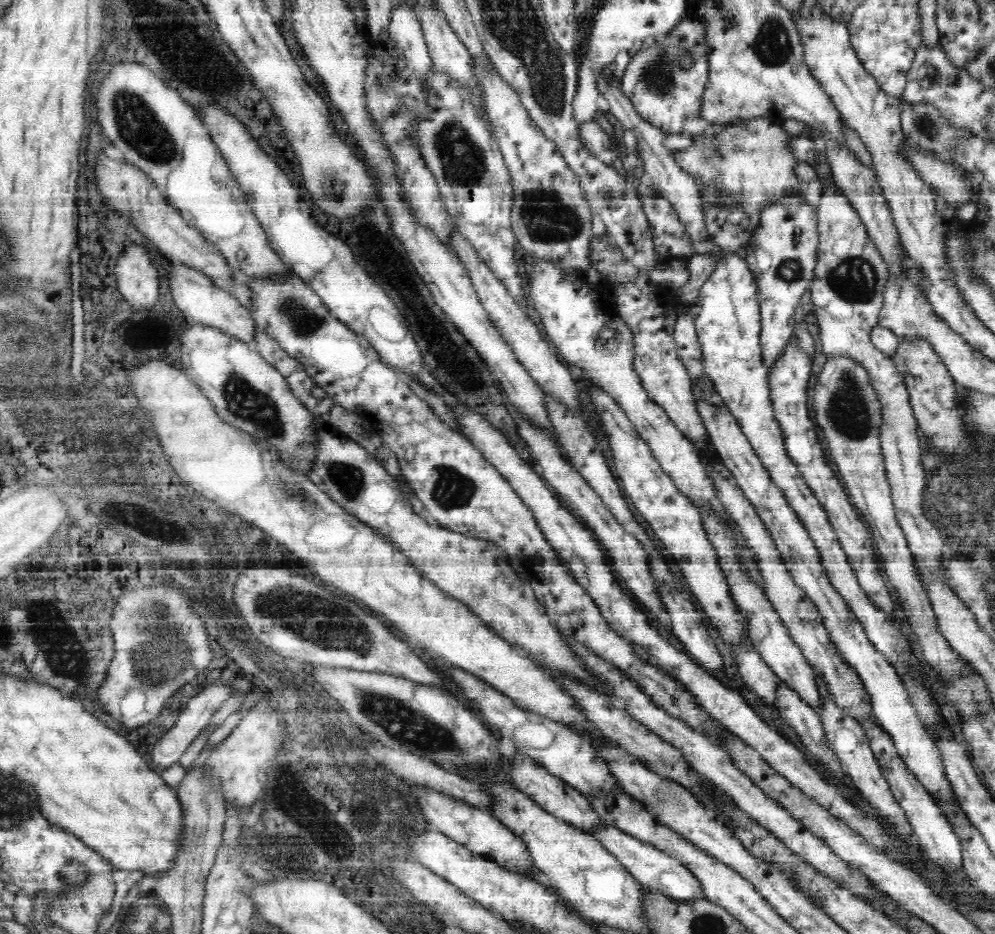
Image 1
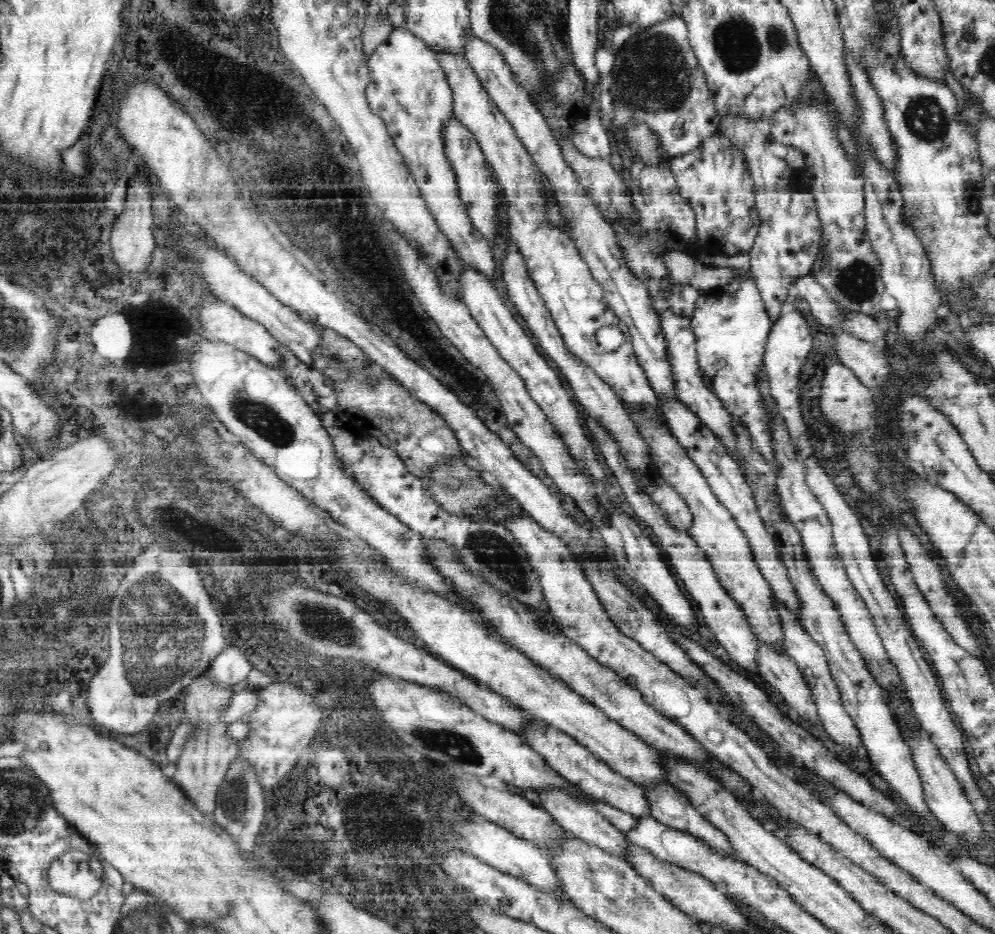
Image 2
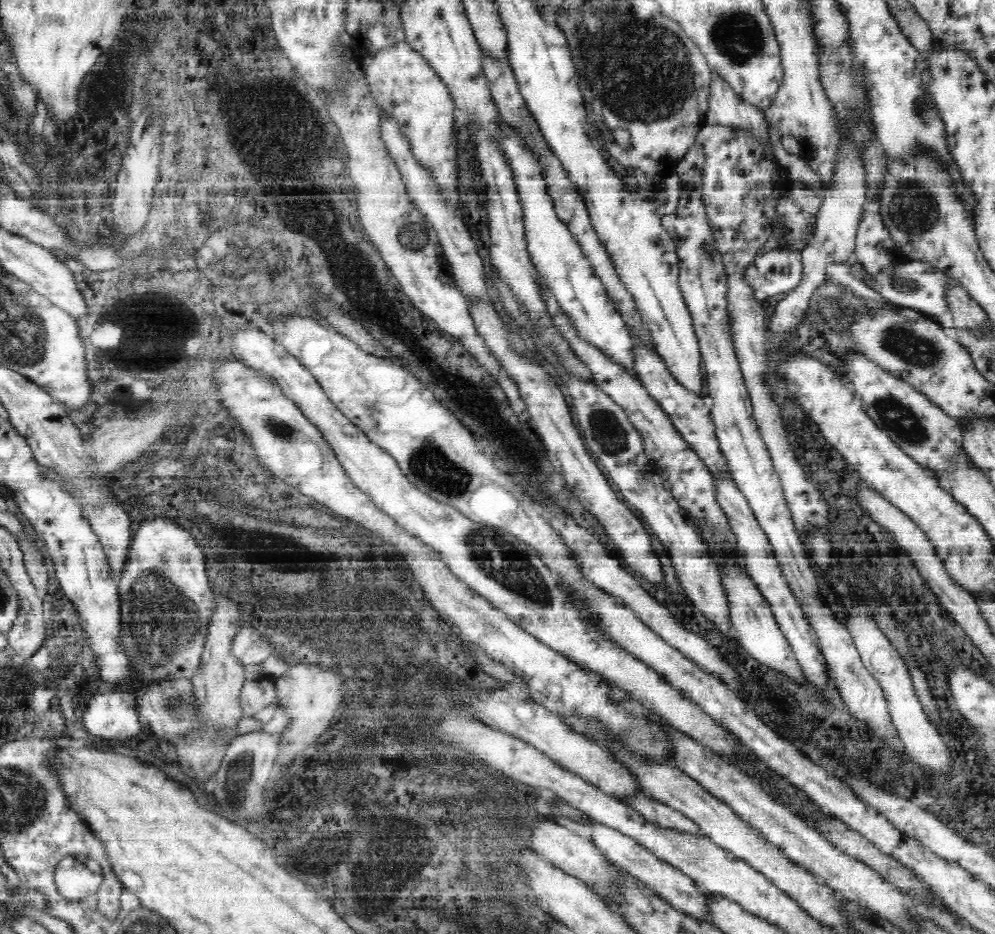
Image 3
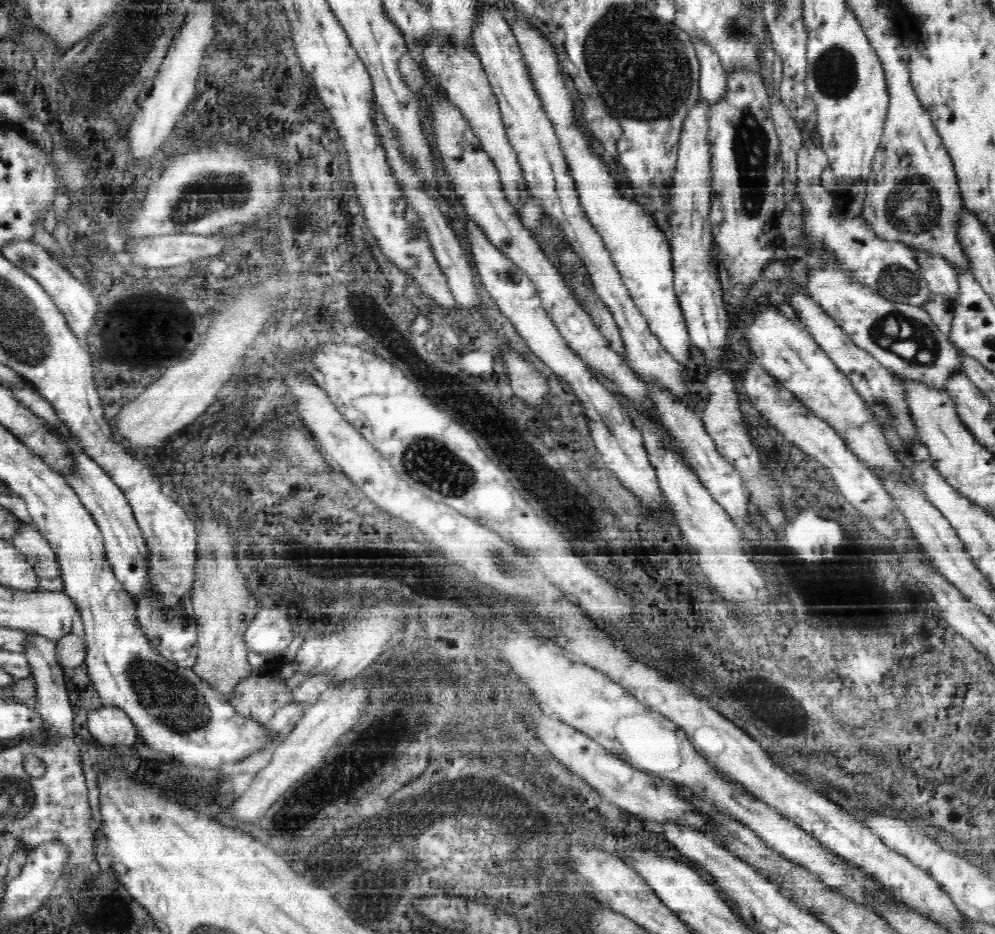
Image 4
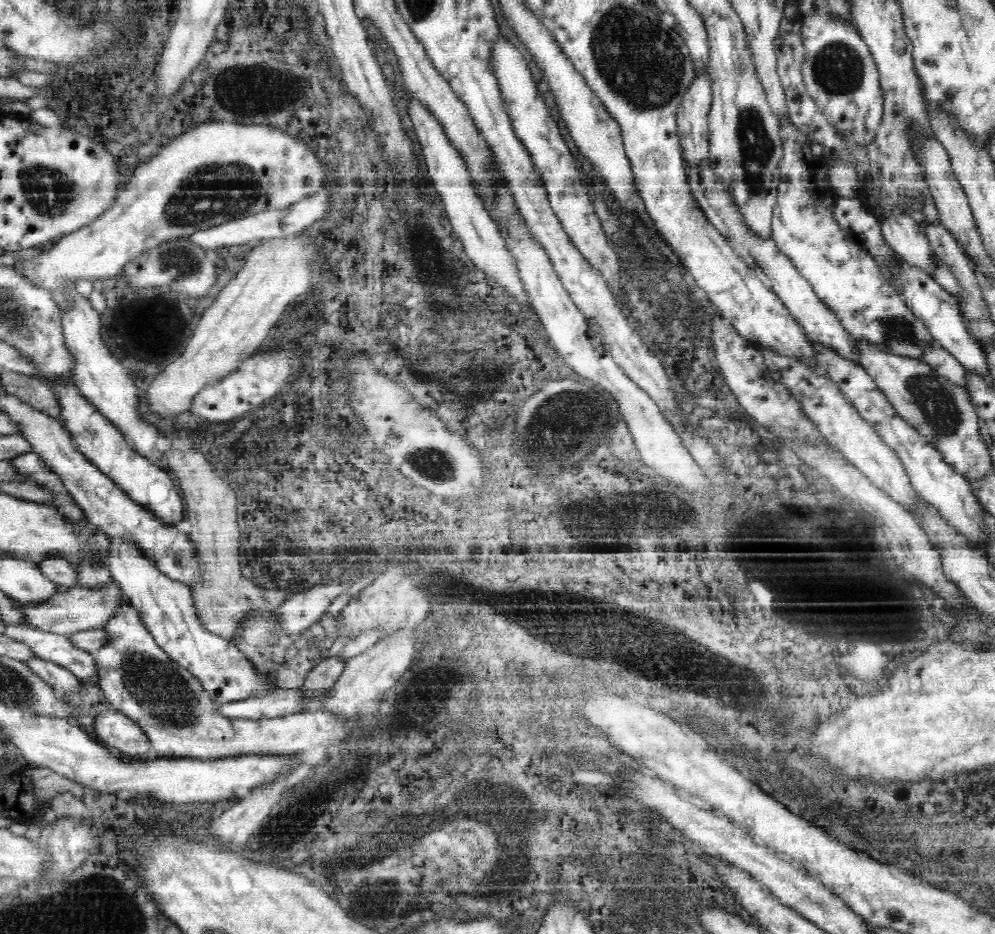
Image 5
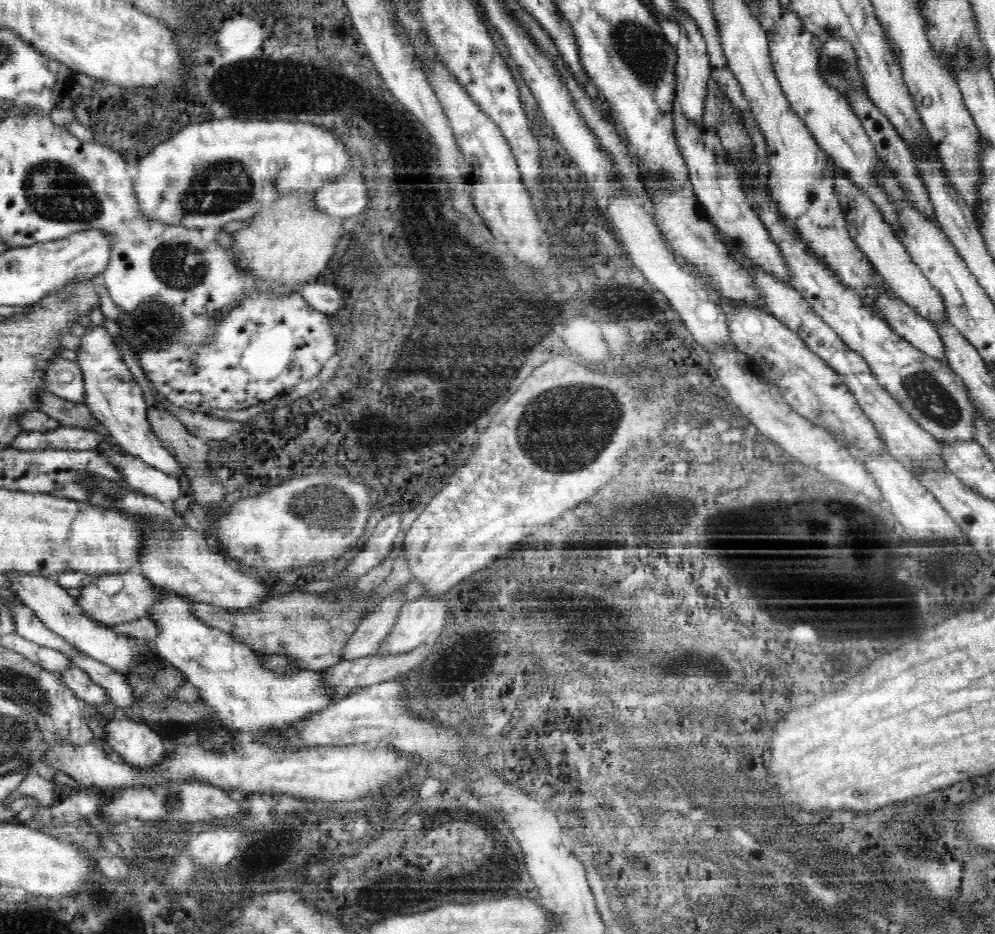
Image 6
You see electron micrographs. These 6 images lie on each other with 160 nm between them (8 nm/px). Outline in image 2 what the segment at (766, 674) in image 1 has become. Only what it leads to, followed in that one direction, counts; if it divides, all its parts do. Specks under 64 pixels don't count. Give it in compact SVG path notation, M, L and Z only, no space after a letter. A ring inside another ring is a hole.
M585 413L585 415L586 428L591 434L590 438L598 446L597 449L600 450L600 454L604 456L610 472L618 480L623 495L626 496L628 504L634 510L635 518L658 536L660 546L668 552L668 558L670 558L668 564L675 570L678 579L682 580L688 596L696 602L698 612L702 614L702 623L707 624L708 628L712 629L714 635L718 638L718 642L726 648L724 650L726 659L730 660L732 664L738 662L740 666L744 666L748 670L759 668L759 641L749 626L746 613L744 613L740 605L729 597L728 592L720 585L712 564L701 552L693 536L689 532L680 532L680 530L672 528L672 525L668 525L668 516L664 516L664 513L661 513L660 509L652 504L648 496L637 492L636 475L632 473L632 469L628 469L626 461L622 461L622 458L620 458L620 448L617 448L616 441L608 436L608 429L604 429L604 425L600 425L600 421L596 421L596 417L588 416L588 413Z

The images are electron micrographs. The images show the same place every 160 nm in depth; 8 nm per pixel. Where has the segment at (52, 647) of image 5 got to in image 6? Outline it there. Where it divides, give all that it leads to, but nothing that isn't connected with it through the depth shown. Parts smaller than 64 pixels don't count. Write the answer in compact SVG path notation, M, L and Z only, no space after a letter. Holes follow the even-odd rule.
M79 649L74 650L68 659L70 659L70 666L74 665L84 670L96 684L106 689L109 701L114 706L120 709L132 706L134 702L133 690L129 688L128 682L124 681L124 675L110 668L107 664L94 660Z

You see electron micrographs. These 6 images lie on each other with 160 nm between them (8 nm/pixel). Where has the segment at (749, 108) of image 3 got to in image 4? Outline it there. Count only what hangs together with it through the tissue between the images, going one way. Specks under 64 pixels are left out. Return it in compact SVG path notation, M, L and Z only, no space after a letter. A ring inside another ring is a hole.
M692 40L695 46L695 53L700 64L700 95L711 106L714 106L718 100L724 98L726 94L726 78L728 78L725 69L721 63L721 58L717 56L716 51L704 41Z

